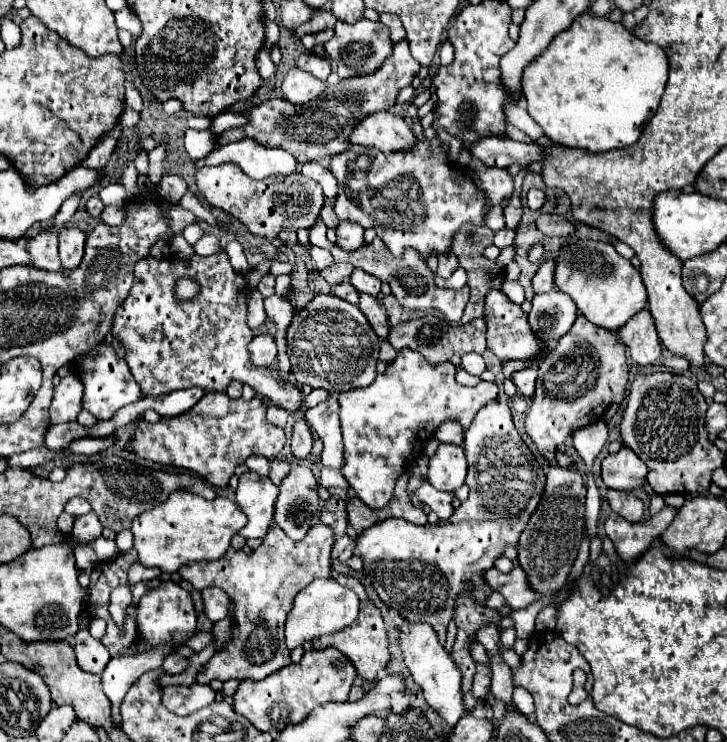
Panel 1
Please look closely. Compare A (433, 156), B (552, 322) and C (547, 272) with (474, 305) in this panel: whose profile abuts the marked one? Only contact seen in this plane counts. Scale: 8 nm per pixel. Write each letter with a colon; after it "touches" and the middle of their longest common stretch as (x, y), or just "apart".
A: touches (458, 228)
B: apart
C: apart

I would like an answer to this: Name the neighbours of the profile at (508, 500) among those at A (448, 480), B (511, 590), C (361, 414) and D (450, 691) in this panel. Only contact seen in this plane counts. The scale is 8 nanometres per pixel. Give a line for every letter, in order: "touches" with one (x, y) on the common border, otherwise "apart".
A: touches (466, 461)
B: touches (485, 578)
C: touches (478, 411)
D: touches (432, 629)

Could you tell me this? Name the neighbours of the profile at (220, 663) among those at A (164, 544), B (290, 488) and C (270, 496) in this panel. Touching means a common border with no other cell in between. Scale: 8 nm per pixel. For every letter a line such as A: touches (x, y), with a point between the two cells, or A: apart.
A: touches (205, 560)
B: touches (291, 537)
C: touches (268, 530)

